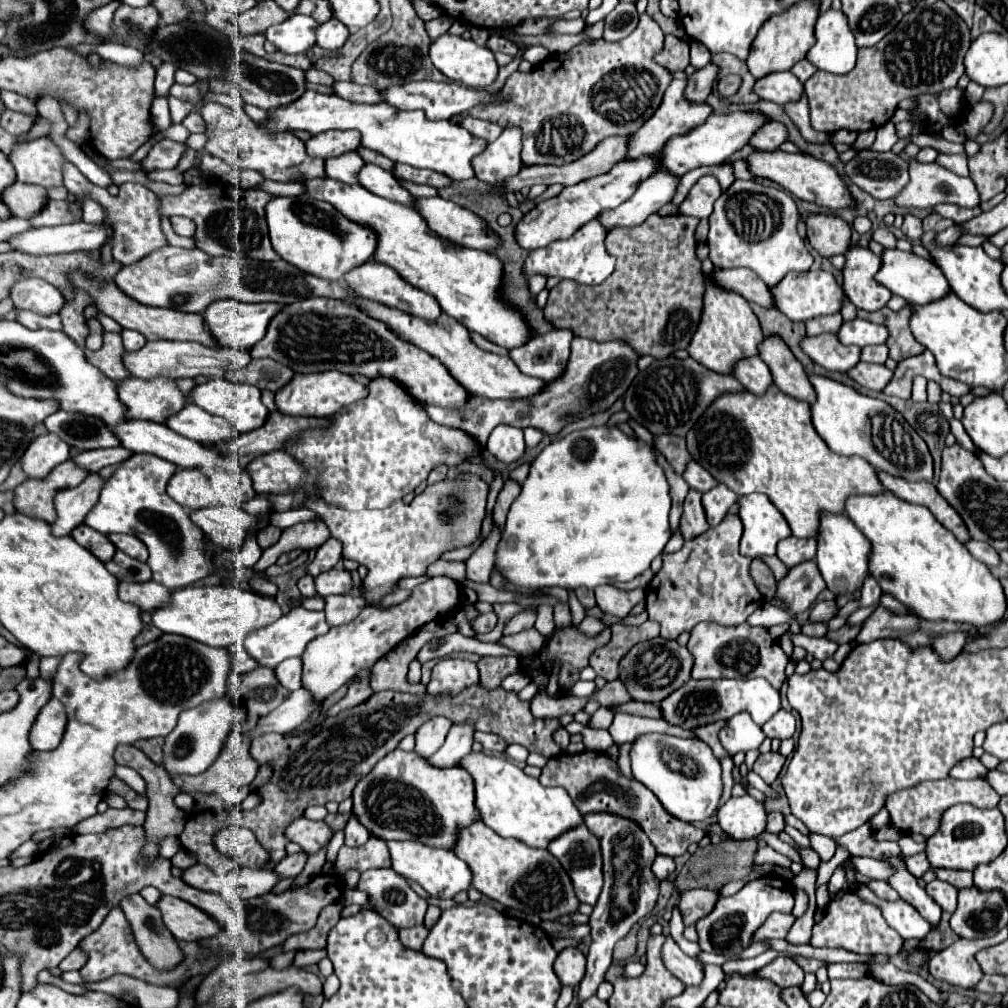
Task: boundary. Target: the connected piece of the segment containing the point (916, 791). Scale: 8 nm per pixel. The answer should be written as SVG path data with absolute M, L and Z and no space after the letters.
M947 776L943 780L929 780L929 782L917 784L913 788L905 788L905 790L891 794L887 798L885 808L891 814L891 822L895 826L899 826L905 834L917 832L917 834L923 834L927 838L939 826L939 818L941 818L943 810L953 806L953 804L959 804L959 802L967 802L967 804L973 804L977 808L995 808L999 804L999 794L989 786L989 782L985 778L955 780L955 778Z

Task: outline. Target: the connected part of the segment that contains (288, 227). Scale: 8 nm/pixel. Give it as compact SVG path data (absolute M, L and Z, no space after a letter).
M309 194L295 198L273 198L267 206L267 224L273 250L295 268L323 280L341 282L347 272L369 262L377 250L377 234L373 228L357 224L327 202L319 202Z

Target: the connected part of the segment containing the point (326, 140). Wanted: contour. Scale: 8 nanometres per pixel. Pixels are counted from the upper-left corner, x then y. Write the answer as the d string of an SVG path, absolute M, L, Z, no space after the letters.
M329 130L307 140L307 152L313 158L331 158L359 148L359 134L355 130Z

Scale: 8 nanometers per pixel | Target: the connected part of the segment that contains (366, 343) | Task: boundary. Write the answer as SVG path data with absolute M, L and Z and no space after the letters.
M323 296L299 300L283 308L269 324L265 338L253 346L251 358L273 358L293 372L339 370L367 378L389 376L403 384L413 398L441 408L461 408L469 400L469 392L453 380L441 360L397 338L383 322L365 316L355 304Z

